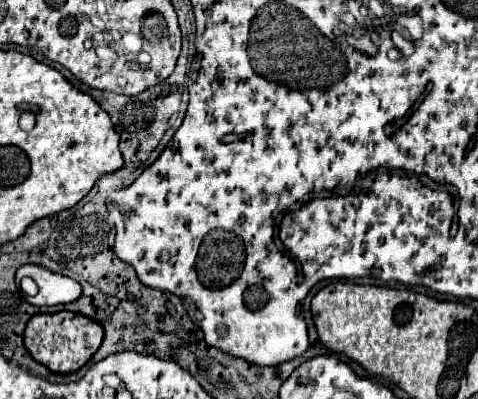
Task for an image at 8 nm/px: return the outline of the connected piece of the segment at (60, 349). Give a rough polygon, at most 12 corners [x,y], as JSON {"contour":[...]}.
{"contour":[[36,314],[30,356],[58,374],[80,370],[102,344],[82,314]]}

